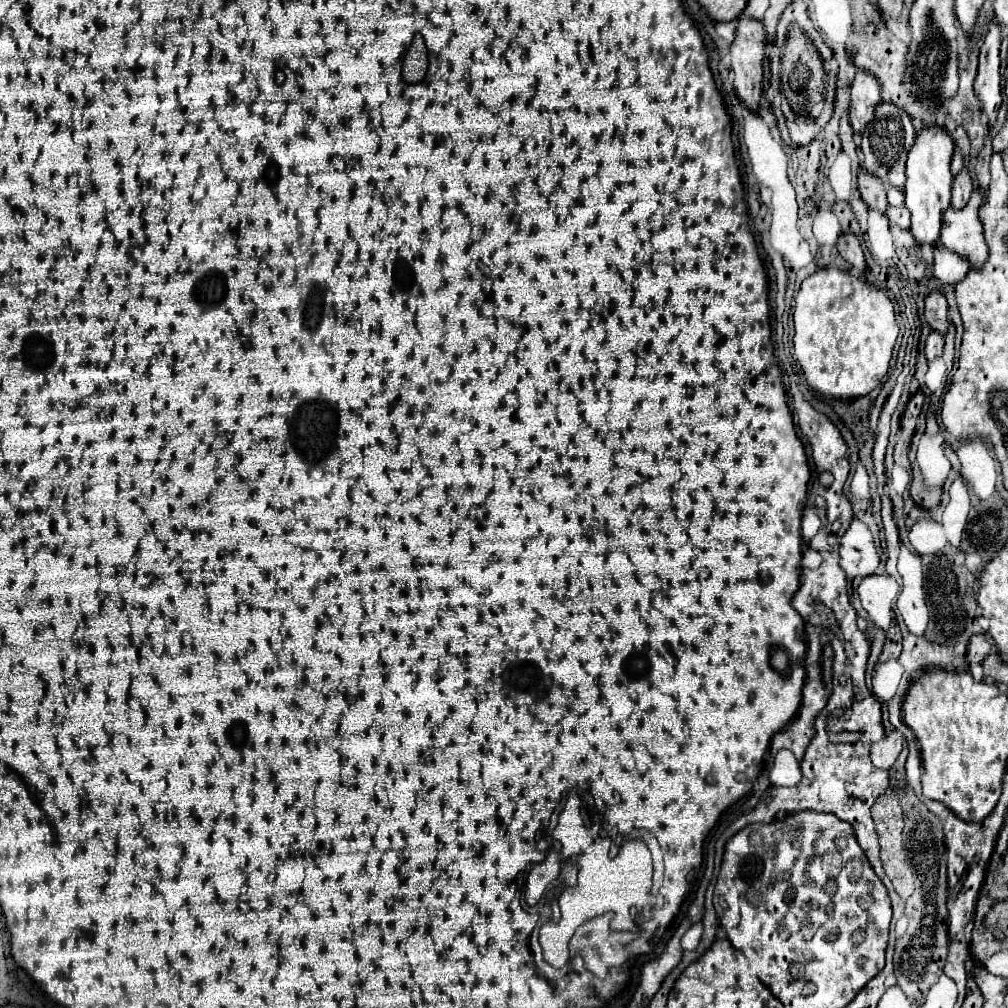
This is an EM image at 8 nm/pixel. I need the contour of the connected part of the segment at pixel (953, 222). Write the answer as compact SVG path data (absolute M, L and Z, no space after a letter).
M974 190L964 208L946 208L942 216L940 242L966 256L972 266L980 266L988 258L988 246L984 242L982 224L978 218L978 208L982 206L984 196L980 190Z

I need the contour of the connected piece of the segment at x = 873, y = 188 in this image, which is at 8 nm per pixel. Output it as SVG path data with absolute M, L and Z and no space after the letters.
M860 168L858 188L860 188L862 200L866 202L868 208L876 208L880 212L886 212L888 202L886 202L886 188L884 188L882 180L876 180L876 176L872 176L870 172L864 172L864 168Z

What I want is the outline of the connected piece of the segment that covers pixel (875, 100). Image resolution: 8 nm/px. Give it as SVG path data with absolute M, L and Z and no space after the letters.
M858 70L850 92L850 124L854 132L860 132L874 118L874 110L880 104L880 84L870 72Z

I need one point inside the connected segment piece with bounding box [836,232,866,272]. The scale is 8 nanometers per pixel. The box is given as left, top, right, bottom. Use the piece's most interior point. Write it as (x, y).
(848, 246)

